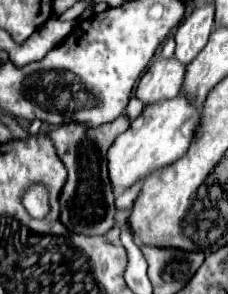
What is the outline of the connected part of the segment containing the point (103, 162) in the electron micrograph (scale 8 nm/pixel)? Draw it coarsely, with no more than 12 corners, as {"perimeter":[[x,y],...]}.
{"perimeter":[[126,116],[48,132],[68,170],[60,222],[76,234],[114,226],[108,146]]}

